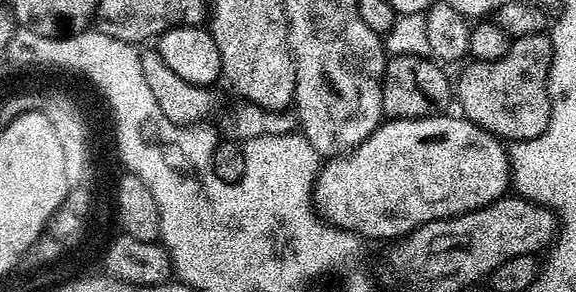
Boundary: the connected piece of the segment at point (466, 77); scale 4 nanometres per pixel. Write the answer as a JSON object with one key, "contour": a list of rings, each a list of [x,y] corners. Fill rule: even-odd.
{"contour":[[[548,33],[525,34],[522,38],[513,38],[509,43],[509,51],[507,56],[499,56],[499,60],[491,60],[490,62],[470,61],[469,67],[462,72],[458,78],[455,78],[455,102],[461,105],[460,113],[469,121],[475,123],[479,128],[483,128],[487,132],[491,132],[497,138],[504,140],[506,143],[522,142],[523,140],[531,140],[535,136],[539,136],[547,128],[549,117],[551,116],[551,108],[549,107],[549,97],[547,96],[547,76],[551,72],[551,40]]]}

